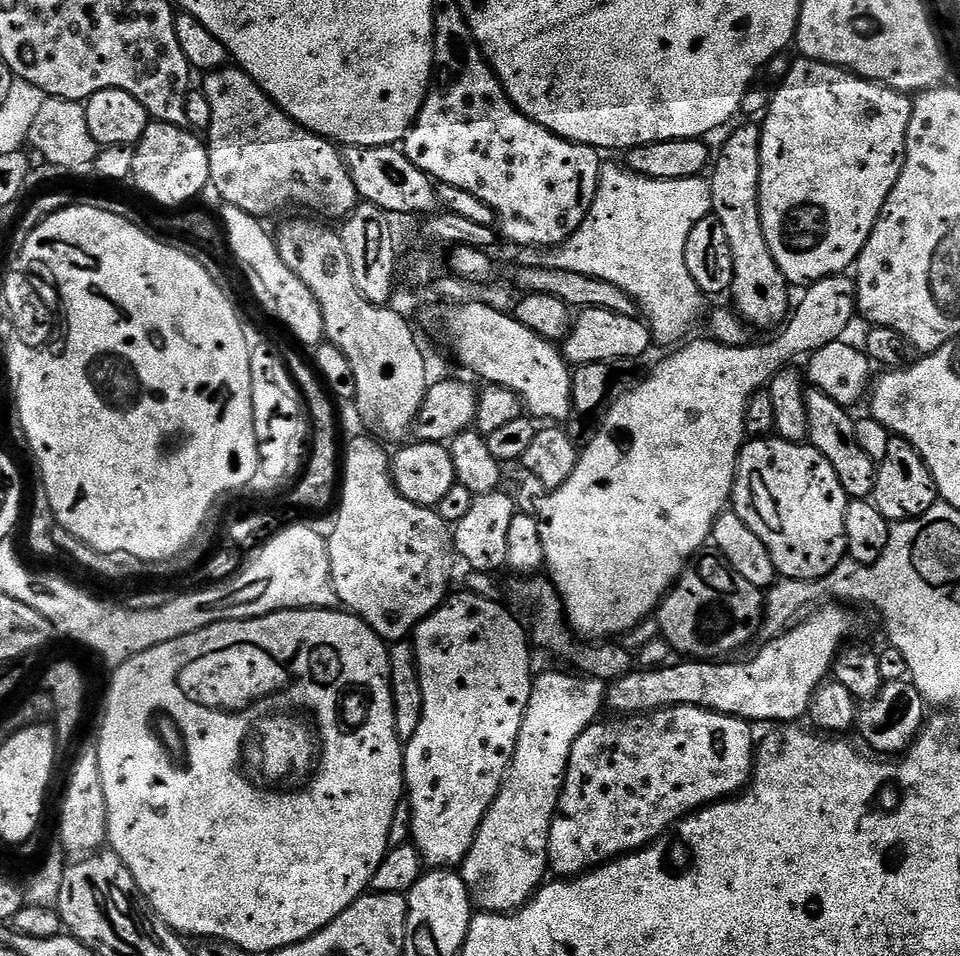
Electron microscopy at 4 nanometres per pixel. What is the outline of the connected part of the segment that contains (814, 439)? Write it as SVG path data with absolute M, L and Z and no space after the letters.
M815 390L805 395L806 414L808 415L808 438L811 444L834 466L834 474L838 474L838 482L842 482L842 490L846 490L849 500L868 500L874 490L877 464L858 446L856 420L849 409L844 408L834 398Z

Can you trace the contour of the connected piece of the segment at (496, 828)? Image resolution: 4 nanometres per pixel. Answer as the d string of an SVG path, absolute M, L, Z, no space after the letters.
M544 672L533 679L512 765L462 865L472 903L480 912L507 914L523 908L545 883L544 875L549 875L548 831L560 801L570 750L577 738L597 723L600 704L602 708L606 700L601 681L571 675Z

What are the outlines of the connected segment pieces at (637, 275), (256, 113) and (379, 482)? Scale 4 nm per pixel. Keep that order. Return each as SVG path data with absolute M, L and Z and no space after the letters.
M601 163L600 181L596 187L596 197L578 230L569 240L554 248L537 251L535 248L520 248L518 254L530 268L553 268L574 274L586 274L602 282L618 286L635 302L639 315L643 317L652 332L657 345L676 346L685 339L684 335L705 315L706 297L700 287L690 278L686 270L686 238L690 230L712 211L712 186L703 175L677 180L655 180L628 171L627 167Z
M239 66L218 68L207 73L203 80L202 90L210 106L210 126L206 133L210 162L208 179L224 204L238 206L238 210L246 210L246 214L261 222L268 222L271 216L317 222L343 222L348 219L356 208L358 197L354 178L350 178L341 149L333 141L325 140L291 120Z
M371 435L356 436L352 441L347 441L342 452L342 483L338 488L338 505L340 509L336 512L336 525L332 533L327 533L328 553L330 554L330 570L332 571L332 585L336 591L337 601L354 616L365 620L380 639L385 642L404 642L415 633L416 627L430 615L434 609L439 608L449 595L448 583L452 580L452 563L457 563L458 557L452 547L452 528L436 513L435 508L423 508L406 498L396 489L396 483L392 481L392 461L390 452L387 452L385 445L379 439Z

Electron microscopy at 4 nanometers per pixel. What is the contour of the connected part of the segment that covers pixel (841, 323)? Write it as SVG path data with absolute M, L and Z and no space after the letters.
M841 274L827 276L818 282L807 285L803 289L804 297L795 301L786 323L775 333L776 340L769 344L755 344L749 342L740 348L720 344L714 339L703 338L693 344L685 343L677 347L673 356L668 356L633 392L628 392L616 405L604 413L600 421L600 429L594 434L592 441L579 453L574 474L562 482L555 490L549 491L548 496L540 504L538 511L538 534L542 534L542 550L544 551L544 568L547 579L551 580L564 604L564 614L568 627L577 637L588 642L604 642L609 638L620 638L623 632L636 628L648 615L655 613L660 607L660 601L667 596L672 585L680 579L684 572L685 563L697 555L709 543L712 527L720 513L729 507L732 498L732 487L736 481L736 463L740 461L740 450L746 443L744 419L748 413L748 402L752 395L761 391L780 371L787 369L791 360L807 357L813 352L822 350L822 346L830 346L835 340L841 339L844 331L852 324L852 319L857 319L856 307L856 282L851 275Z

